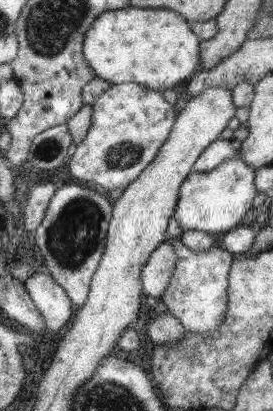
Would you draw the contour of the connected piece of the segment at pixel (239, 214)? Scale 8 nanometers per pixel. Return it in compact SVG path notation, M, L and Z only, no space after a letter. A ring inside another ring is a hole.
M239 157L222 161L210 172L192 171L179 189L179 199L172 216L182 232L196 230L208 234L230 231L246 218L256 194L255 171L244 160Z

